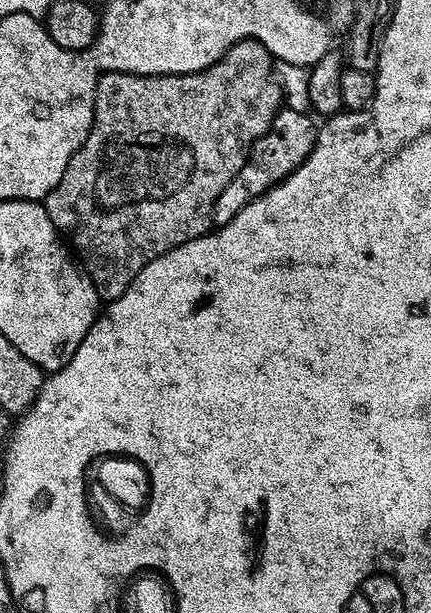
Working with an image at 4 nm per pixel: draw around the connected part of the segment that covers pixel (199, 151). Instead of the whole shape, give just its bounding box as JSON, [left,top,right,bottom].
[43,40,283,303]

